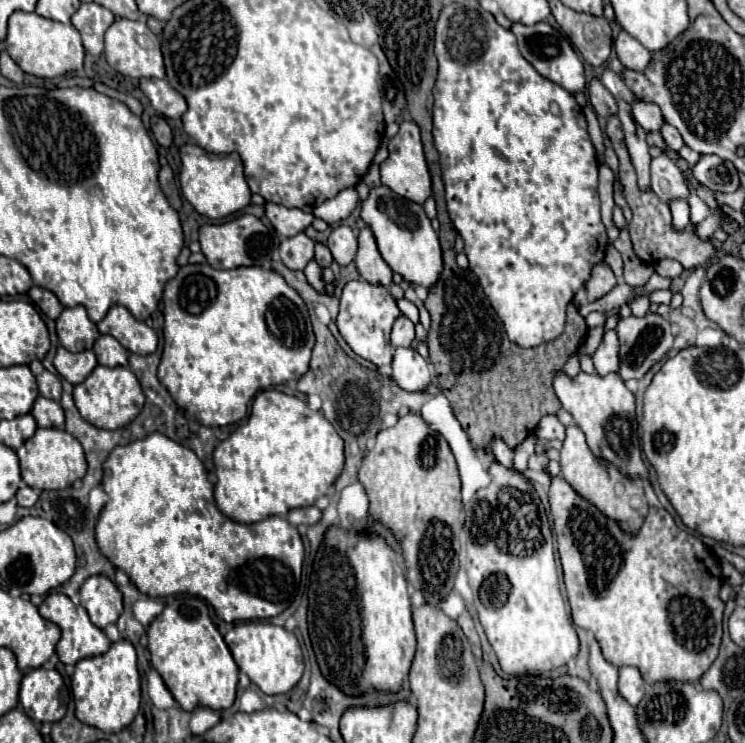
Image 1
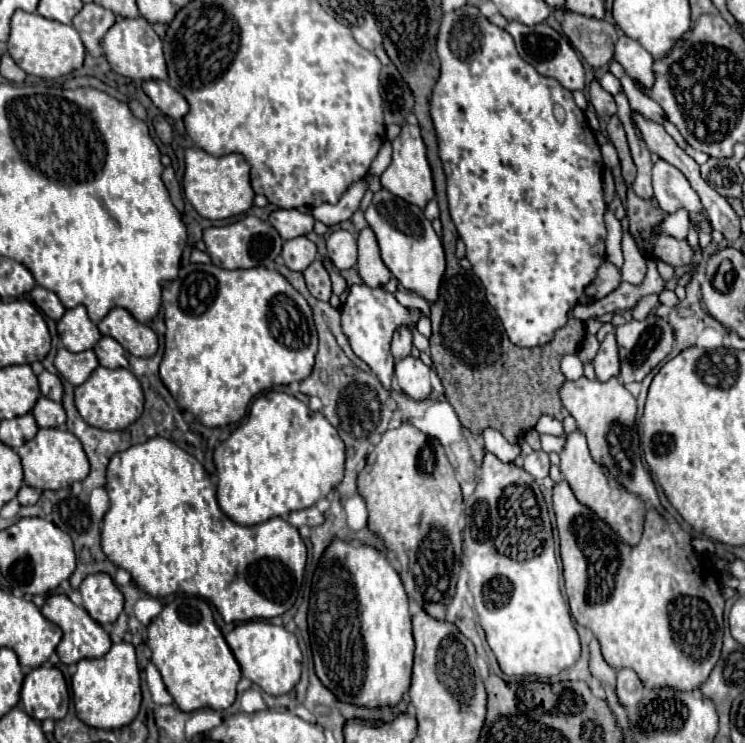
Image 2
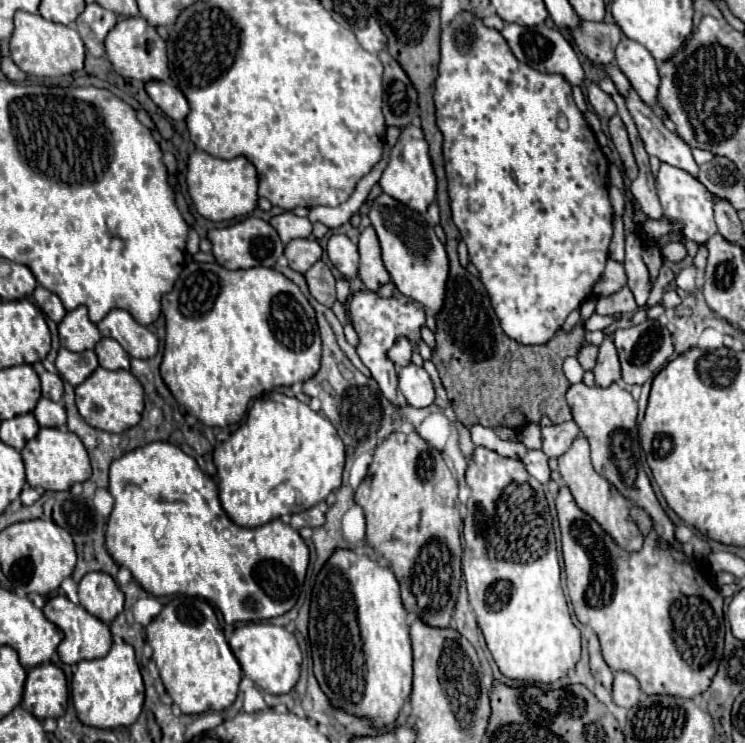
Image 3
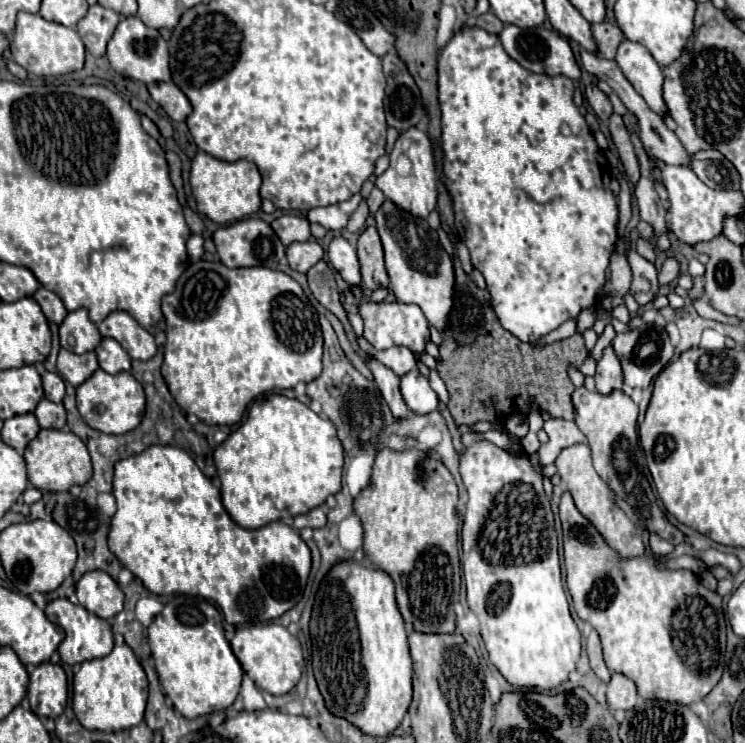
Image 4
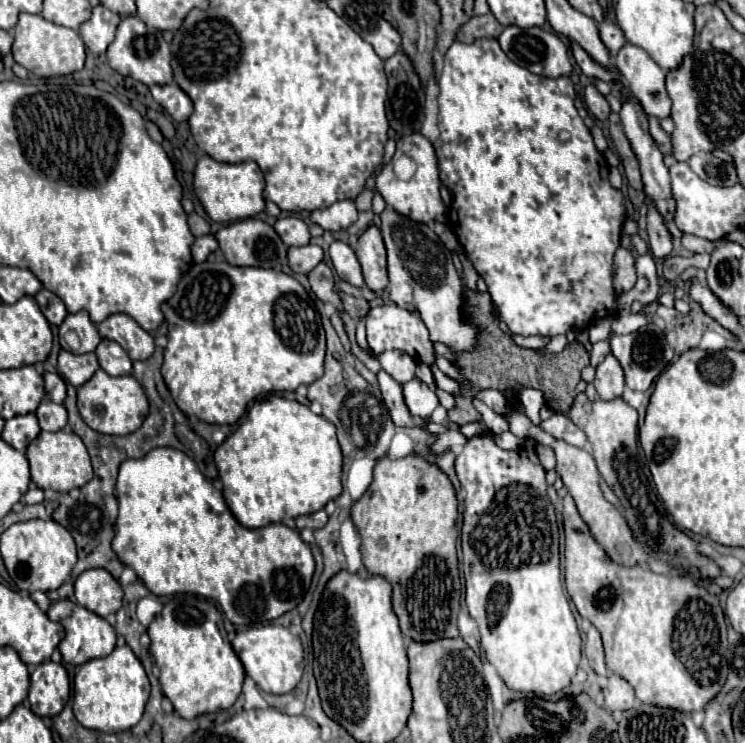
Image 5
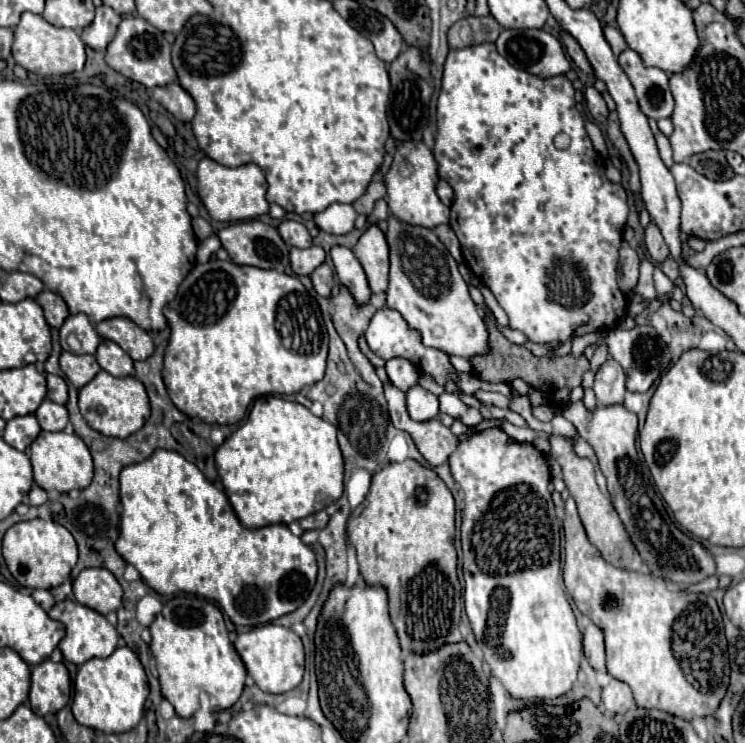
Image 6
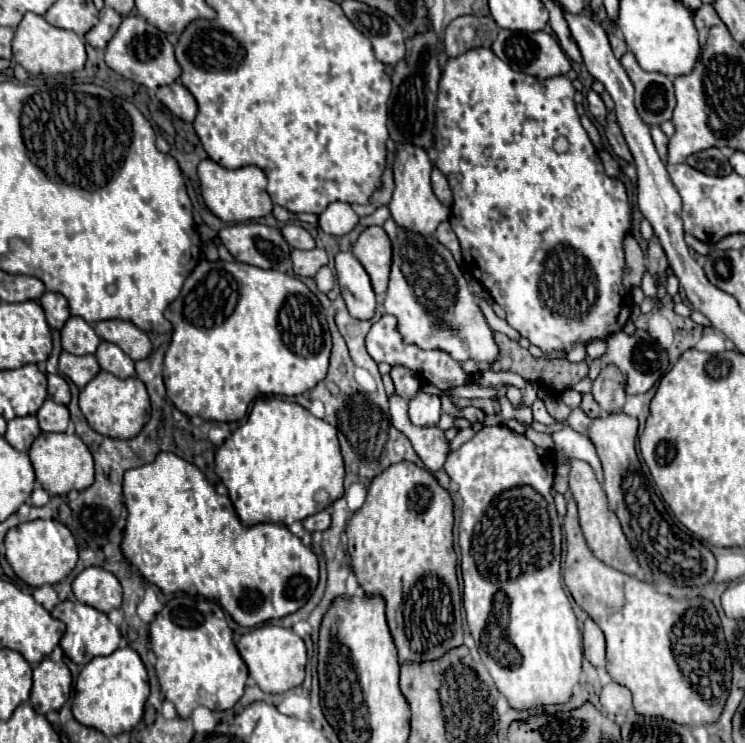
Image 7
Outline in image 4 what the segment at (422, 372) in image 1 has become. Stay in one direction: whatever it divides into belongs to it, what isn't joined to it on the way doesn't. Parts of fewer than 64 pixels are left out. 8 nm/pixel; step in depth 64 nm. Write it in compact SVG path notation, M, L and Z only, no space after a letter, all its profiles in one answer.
M412 370L400 378L400 390L404 396L404 402L414 414L430 414L438 408L438 396L430 388L428 380L418 372Z

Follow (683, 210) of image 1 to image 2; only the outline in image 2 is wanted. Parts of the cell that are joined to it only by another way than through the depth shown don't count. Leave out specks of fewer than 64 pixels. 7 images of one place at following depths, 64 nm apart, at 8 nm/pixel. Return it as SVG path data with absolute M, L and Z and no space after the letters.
M678 210L676 214L668 214L656 228L654 232L656 234L668 234L668 236L674 236L678 240L684 240L686 234L688 234L688 228L690 228L690 220L688 220L688 214L684 210Z

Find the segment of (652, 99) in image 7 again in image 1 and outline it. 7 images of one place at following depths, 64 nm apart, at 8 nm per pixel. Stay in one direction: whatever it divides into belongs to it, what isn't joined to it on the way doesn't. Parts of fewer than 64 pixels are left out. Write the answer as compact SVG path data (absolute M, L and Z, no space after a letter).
M620 30L616 34L614 50L616 50L618 60L624 64L624 68L634 70L634 72L644 72L644 68L648 68L648 64L652 60L652 54L624 30Z

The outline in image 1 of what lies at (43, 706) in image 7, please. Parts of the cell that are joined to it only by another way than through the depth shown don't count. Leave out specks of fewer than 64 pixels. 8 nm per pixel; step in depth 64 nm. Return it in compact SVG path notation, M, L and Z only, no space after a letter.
M34 668L20 684L20 704L36 722L58 722L68 708L68 690L58 670Z

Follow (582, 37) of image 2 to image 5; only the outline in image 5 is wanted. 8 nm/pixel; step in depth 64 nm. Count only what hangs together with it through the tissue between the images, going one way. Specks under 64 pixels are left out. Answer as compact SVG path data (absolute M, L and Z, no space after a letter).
M606 20L598 24L598 30L600 30L600 38L602 38L602 42L604 42L606 48L610 50L610 56L616 58L616 54L620 52L620 48L626 44L626 38L624 38L622 30L620 30L616 24L606 22Z

